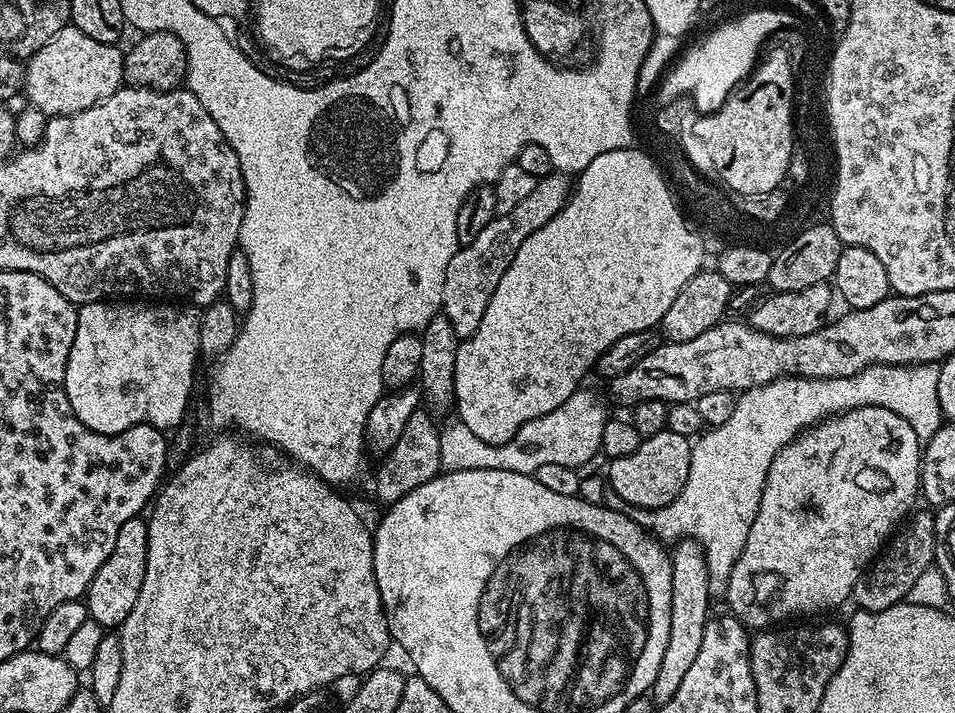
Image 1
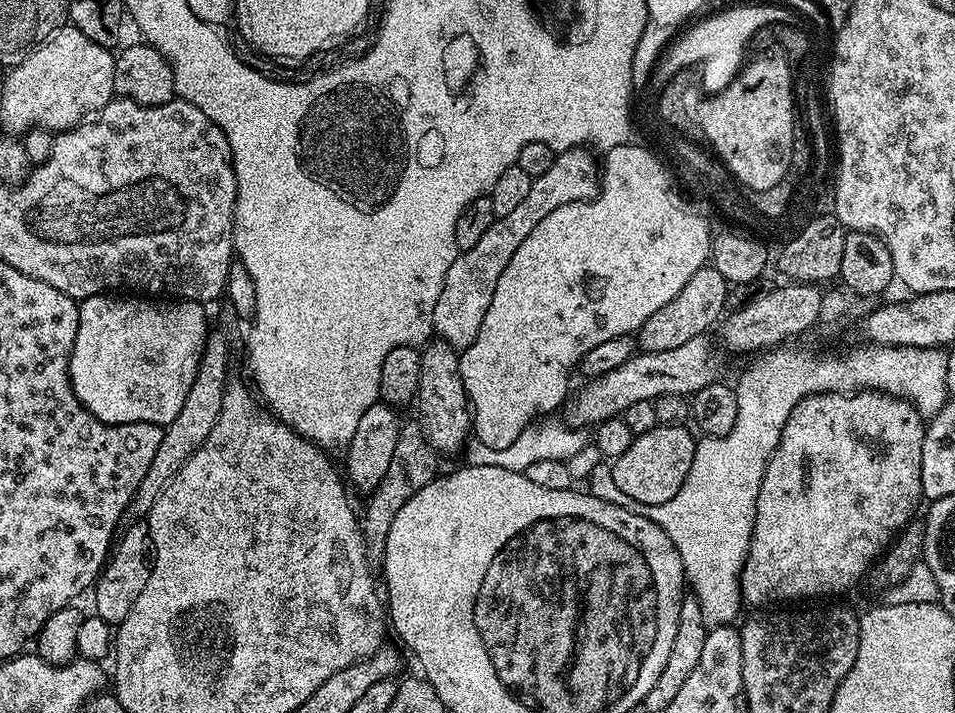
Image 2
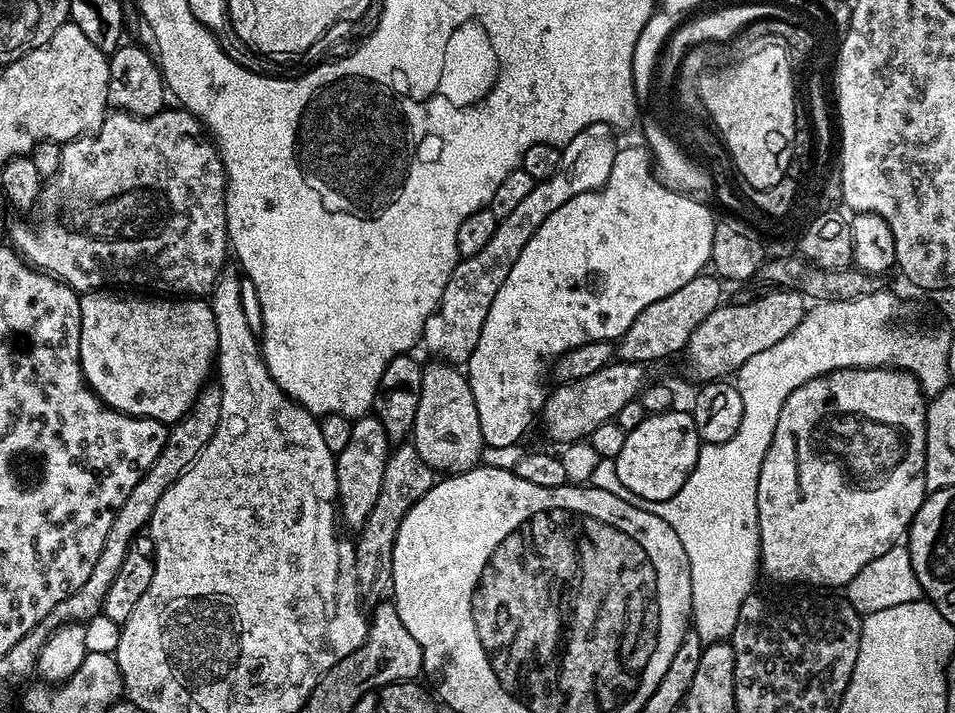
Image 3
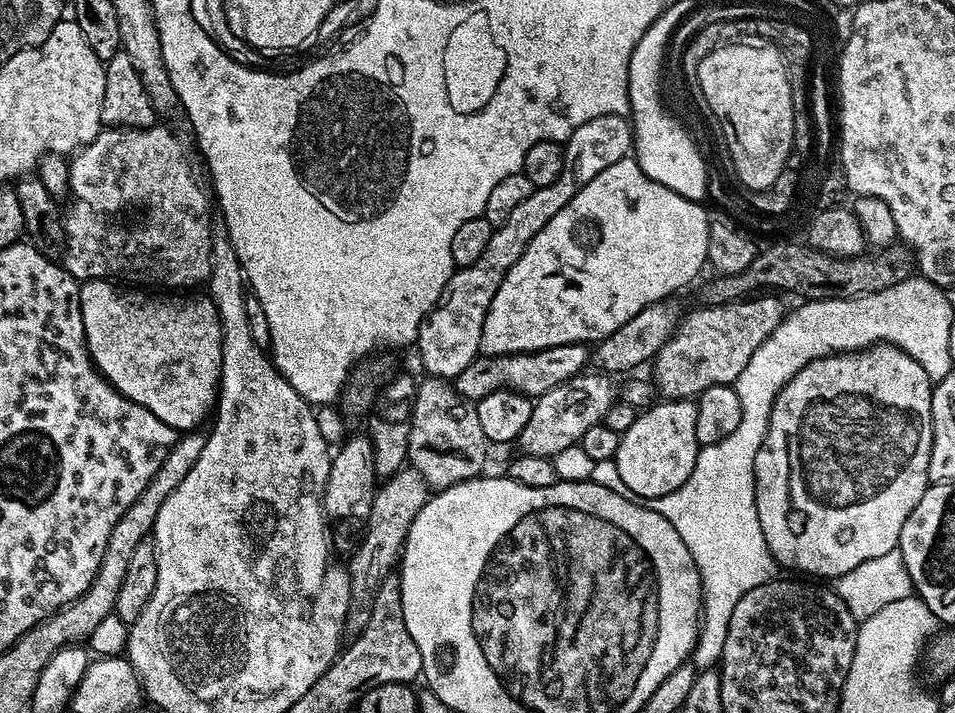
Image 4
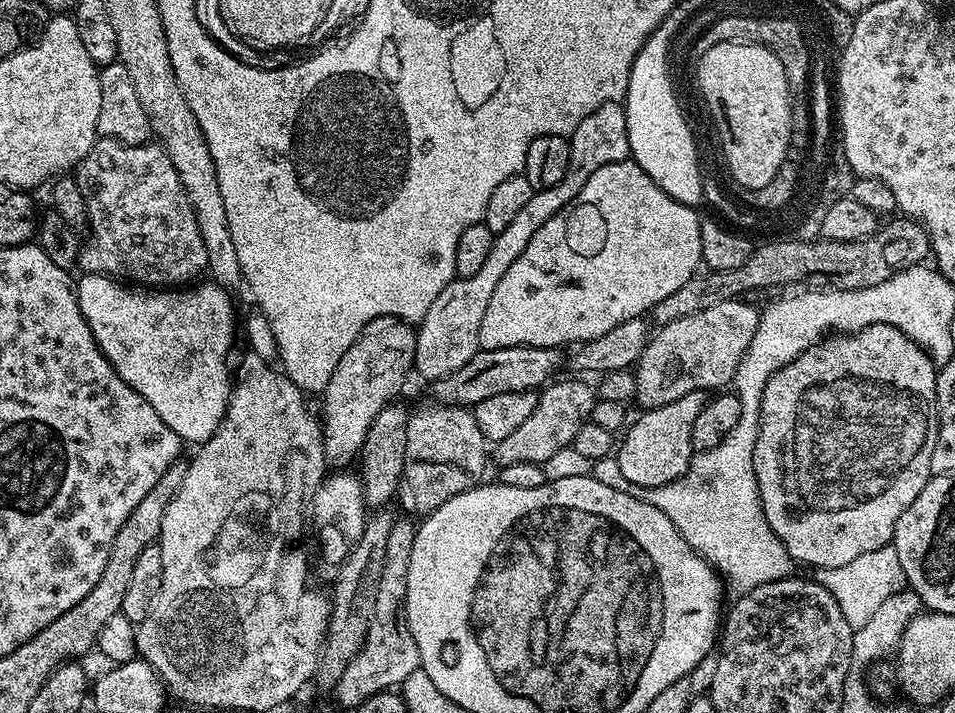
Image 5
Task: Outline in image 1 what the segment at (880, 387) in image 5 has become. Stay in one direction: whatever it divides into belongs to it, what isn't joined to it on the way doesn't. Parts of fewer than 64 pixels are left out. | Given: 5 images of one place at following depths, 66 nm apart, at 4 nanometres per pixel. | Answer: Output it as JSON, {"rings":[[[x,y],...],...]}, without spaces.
{"rings":[[[862,406],[855,408],[849,412],[838,412],[835,416],[827,417],[818,424],[804,429],[795,440],[791,440],[786,447],[779,452],[774,458],[774,462],[770,462],[770,470],[766,474],[766,486],[762,490],[762,502],[758,502],[758,514],[754,514],[754,526],[750,526],[750,534],[746,538],[746,546],[742,546],[742,554],[738,558],[738,562],[734,562],[734,570],[730,570],[730,578],[728,579],[728,587],[726,589],[726,597],[728,596],[727,611],[731,615],[737,616],[742,621],[744,627],[749,630],[768,630],[773,626],[780,626],[783,620],[788,620],[791,616],[812,616],[815,612],[824,612],[827,608],[836,608],[839,604],[849,603],[854,586],[858,582],[860,575],[864,573],[865,568],[876,559],[878,553],[888,543],[890,537],[895,533],[898,525],[913,511],[916,496],[921,495],[920,490],[920,458],[922,455],[922,441],[918,438],[918,434],[914,434],[914,426],[910,426],[910,422],[906,422],[906,418],[902,418],[898,414],[894,414],[894,410],[886,410],[882,406]]]}

